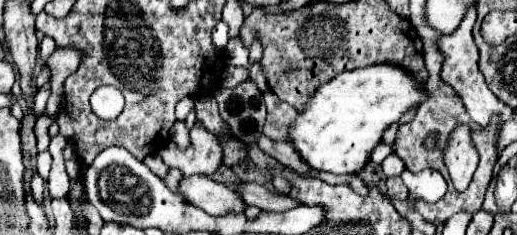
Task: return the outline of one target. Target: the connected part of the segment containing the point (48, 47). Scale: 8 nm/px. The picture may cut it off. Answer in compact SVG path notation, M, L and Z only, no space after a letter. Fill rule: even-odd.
M44 36L42 39L40 45L39 45L39 56L41 60L43 61L43 66L42 68L44 69L47 67L47 60L51 56L51 54L54 52L56 49L56 44L55 41L48 36Z

